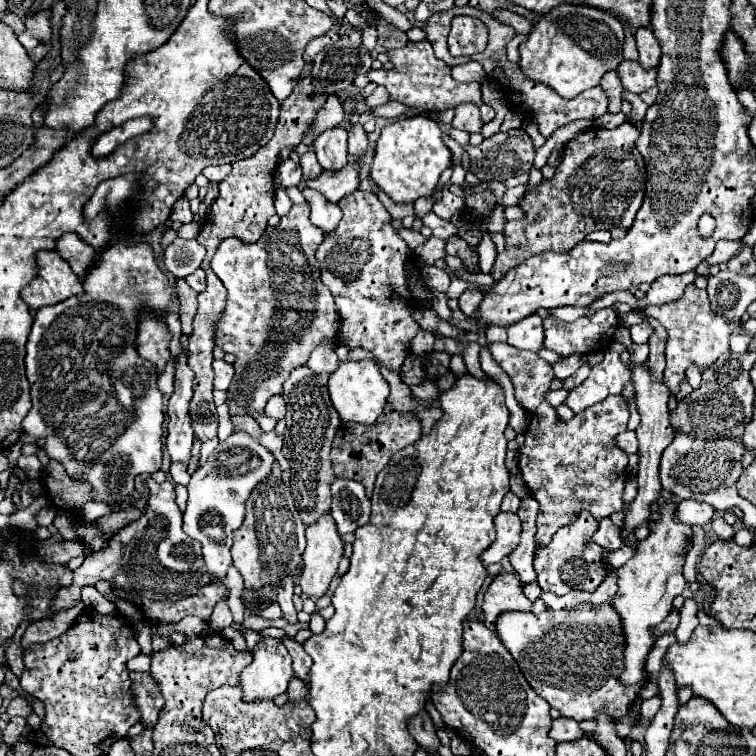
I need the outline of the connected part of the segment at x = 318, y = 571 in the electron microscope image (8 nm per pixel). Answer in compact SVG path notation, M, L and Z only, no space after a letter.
M330 512L318 518L316 524L306 526L306 550L302 552L300 586L302 592L312 600L318 600L328 590L342 558L344 542L336 532L338 530Z

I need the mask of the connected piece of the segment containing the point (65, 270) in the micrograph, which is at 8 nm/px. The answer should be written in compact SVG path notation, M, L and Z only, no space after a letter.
M40 252L38 268L38 278L20 292L20 298L32 312L82 294L80 278L72 272L68 262L60 258L58 252Z

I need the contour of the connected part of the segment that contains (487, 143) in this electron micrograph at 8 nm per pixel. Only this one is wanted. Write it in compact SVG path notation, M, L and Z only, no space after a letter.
M518 128L518 130L510 130L510 132L498 132L492 138L486 138L478 146L466 146L466 154L468 154L468 160L470 160L470 170L480 180L504 182L512 176L520 176L520 174L528 172L534 164L536 150L534 150L530 136L522 128Z

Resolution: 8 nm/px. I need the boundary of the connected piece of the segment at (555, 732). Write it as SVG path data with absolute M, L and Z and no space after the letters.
M556 718L552 722L552 728L550 728L550 738L554 738L556 742L574 742L578 738L582 738L584 732L580 730L578 722L574 722L572 718Z

